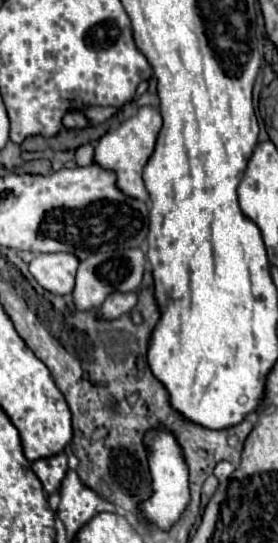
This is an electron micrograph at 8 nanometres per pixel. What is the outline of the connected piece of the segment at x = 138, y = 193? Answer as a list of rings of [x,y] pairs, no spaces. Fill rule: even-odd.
[[[140,107],[140,111],[128,121],[124,121],[116,131],[102,135],[94,147],[94,163],[102,169],[114,171],[118,189],[124,195],[130,195],[132,199],[148,201],[148,191],[142,181],[142,169],[154,151],[154,143],[156,143],[160,127],[162,127],[160,111],[154,107]]]

